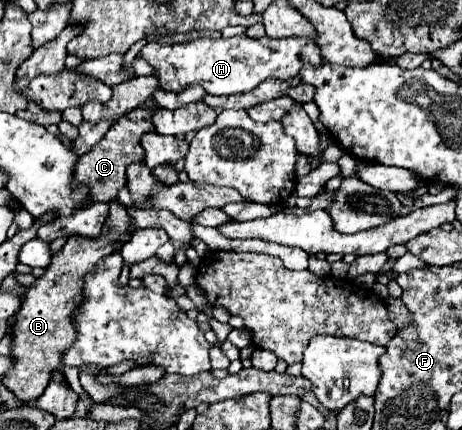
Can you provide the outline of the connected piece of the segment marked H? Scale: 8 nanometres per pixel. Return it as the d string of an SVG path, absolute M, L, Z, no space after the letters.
M238 35L232 39L196 39L178 45L148 43L138 57L142 57L154 73L160 71L160 89L180 93L188 85L202 85L210 95L248 93L266 79L290 79L298 75L304 65L322 65L318 45L304 37L250 39Z

